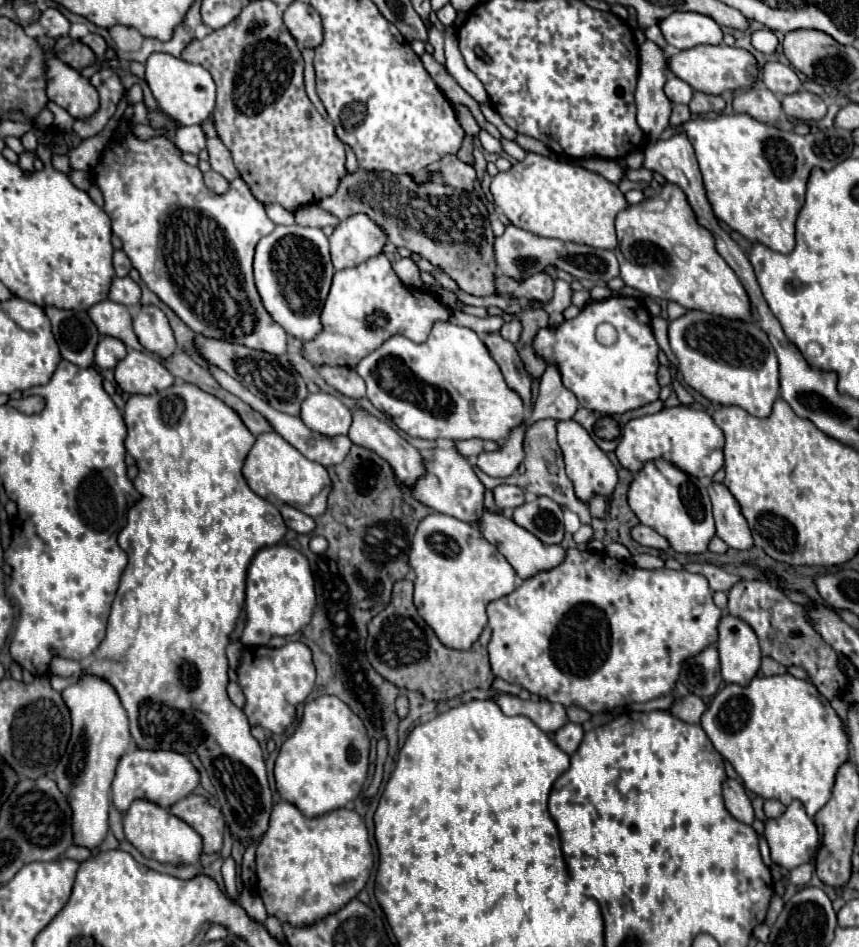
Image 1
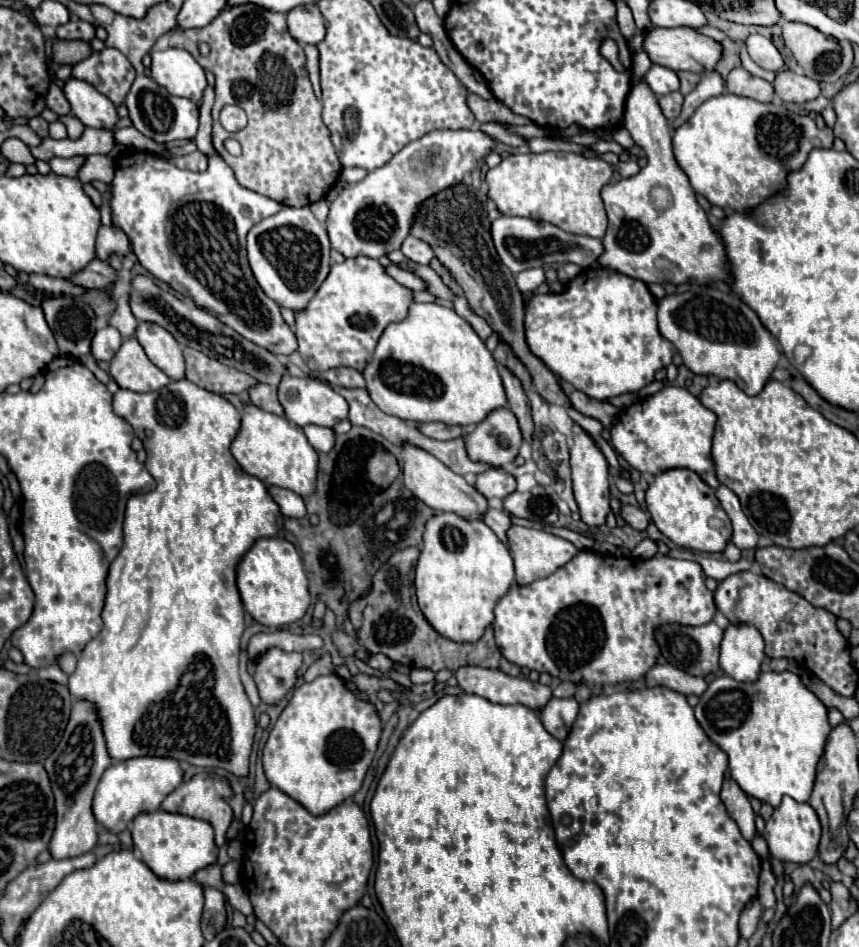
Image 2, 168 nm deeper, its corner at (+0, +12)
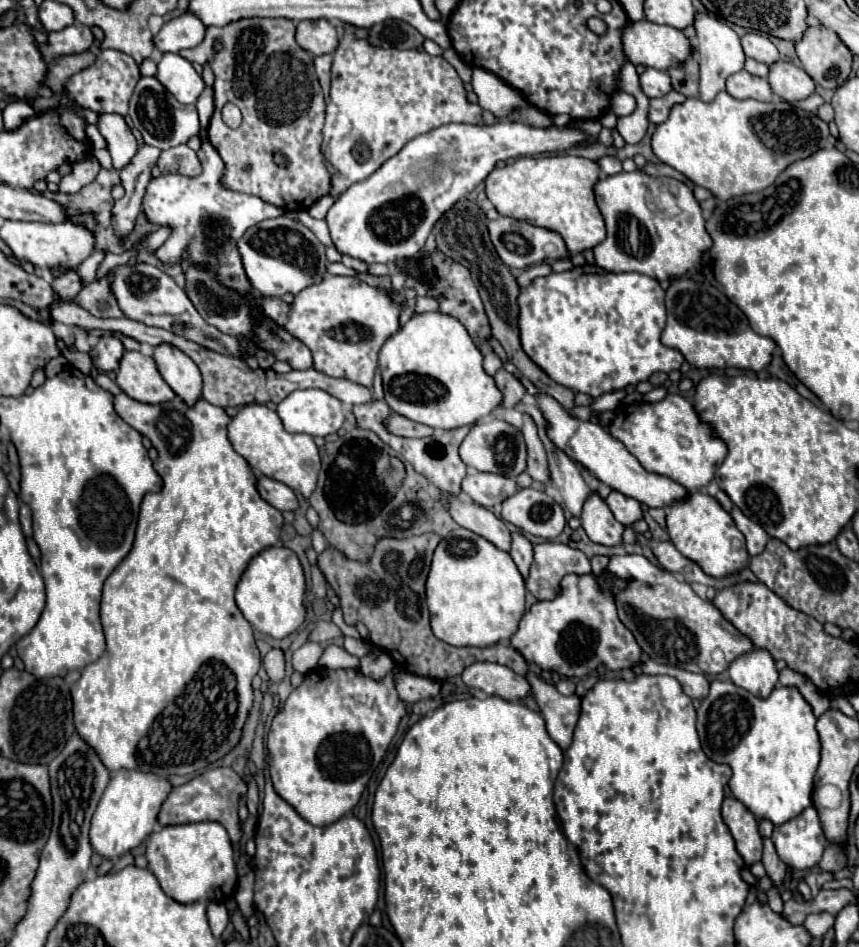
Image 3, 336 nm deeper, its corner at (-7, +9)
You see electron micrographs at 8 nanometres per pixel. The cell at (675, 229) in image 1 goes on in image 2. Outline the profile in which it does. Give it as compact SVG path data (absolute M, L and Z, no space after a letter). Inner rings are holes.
M645 79L635 83L627 97L623 125L631 133L633 141L647 153L647 167L641 169L635 177L621 179L619 183L609 183L601 191L609 217L609 227L603 237L605 255L601 255L599 263L607 269L619 271L643 283L663 283L665 273L665 281L673 285L731 285L733 277L729 271L725 245L717 231L711 227L707 213L697 203L689 177L679 167L673 155L669 123L659 107L657 95L651 91ZM655 187L669 189L673 197L673 205L665 211L657 211L653 205L651 191Z

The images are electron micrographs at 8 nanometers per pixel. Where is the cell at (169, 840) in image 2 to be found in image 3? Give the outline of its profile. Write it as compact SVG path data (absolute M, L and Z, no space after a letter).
M196 822L164 826L150 836L146 846L148 868L158 878L162 890L180 904L200 900L228 902L236 890L236 864L228 832L218 822Z

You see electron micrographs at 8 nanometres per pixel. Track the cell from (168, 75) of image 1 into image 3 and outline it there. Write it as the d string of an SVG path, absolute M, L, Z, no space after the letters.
M164 54L158 62L156 78L182 104L196 104L204 90L202 76L180 54Z

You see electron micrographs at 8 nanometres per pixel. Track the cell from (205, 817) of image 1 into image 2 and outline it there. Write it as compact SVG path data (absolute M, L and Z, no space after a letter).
M199 773L195 775L193 779L181 783L163 803L161 803L161 809L163 811L171 811L171 813L183 813L183 815L189 815L189 817L195 817L195 819L203 819L207 823L213 825L215 829L215 843L217 845L223 845L227 843L227 829L231 827L231 821L233 821L233 811L229 807L229 803L225 799L229 799L233 795L233 791L229 789L227 781L223 781L221 777L217 775L209 775L209 773Z

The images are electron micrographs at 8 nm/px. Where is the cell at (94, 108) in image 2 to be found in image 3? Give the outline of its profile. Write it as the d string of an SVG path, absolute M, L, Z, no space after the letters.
M102 114L98 122L98 130L108 142L114 168L122 170L124 166L128 166L138 152L138 142L132 136L130 128L126 126L124 118L120 118L118 114Z

